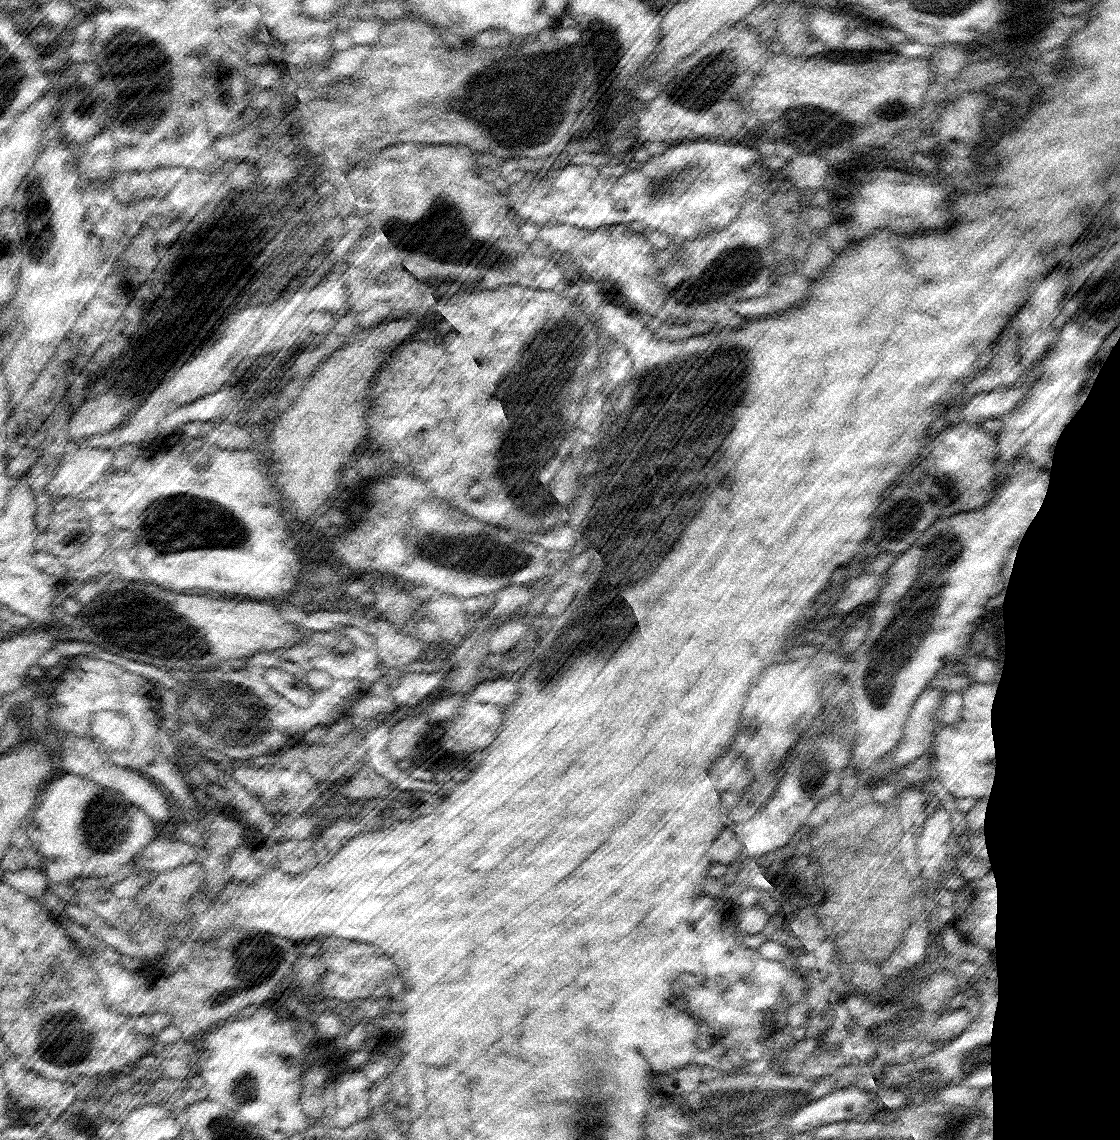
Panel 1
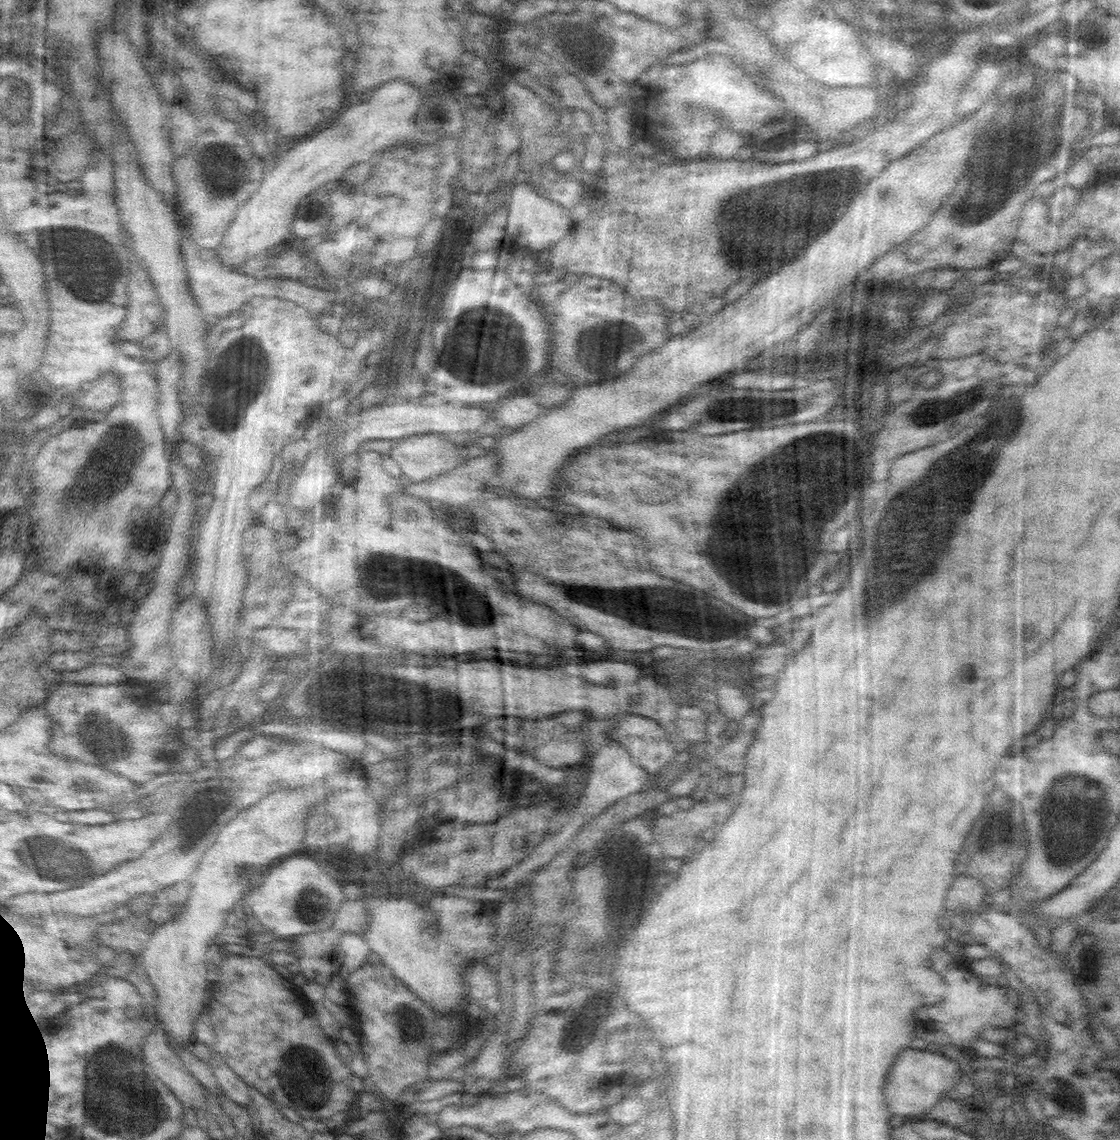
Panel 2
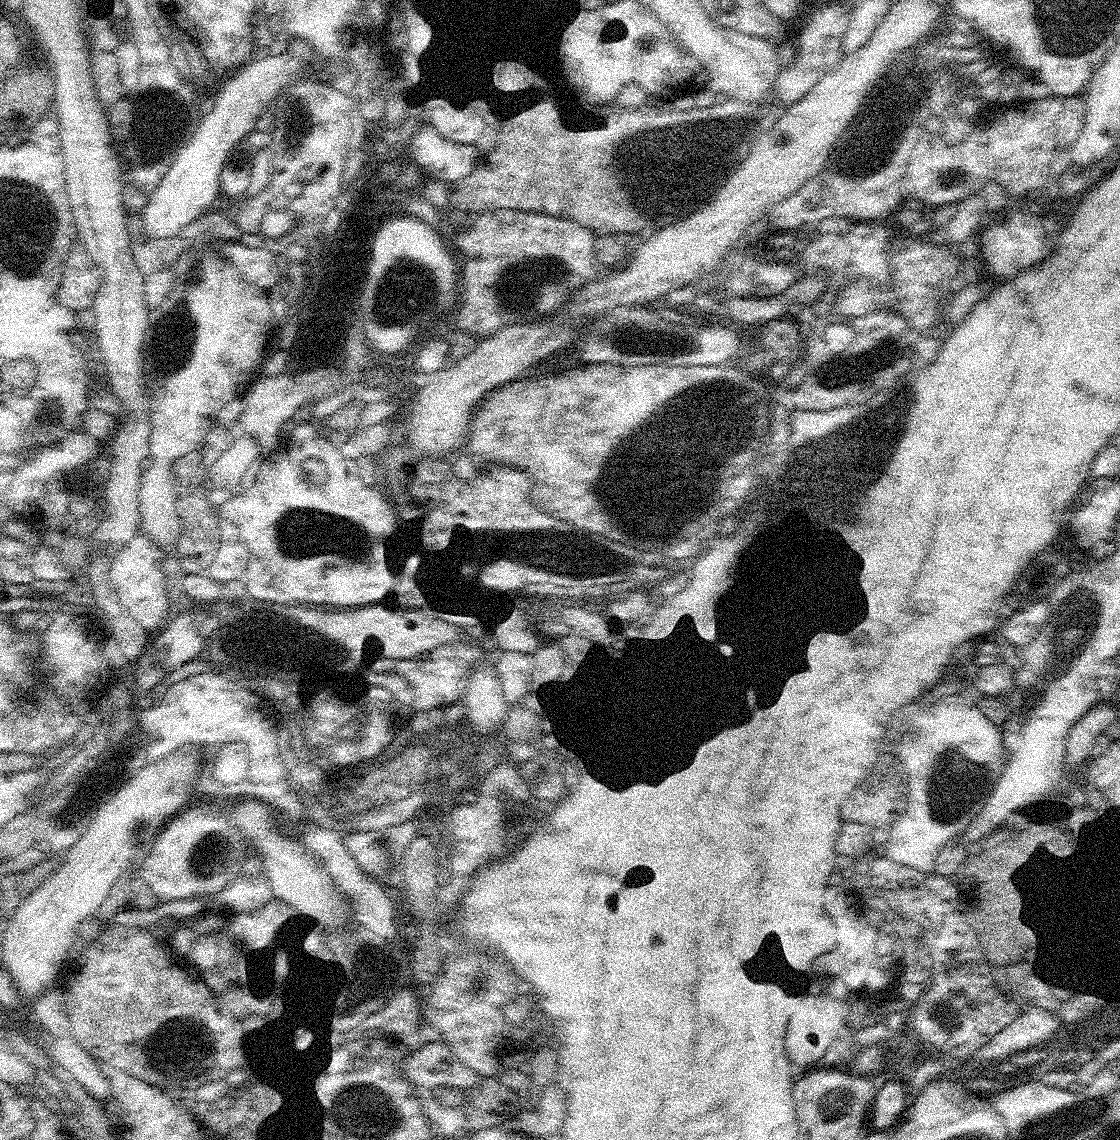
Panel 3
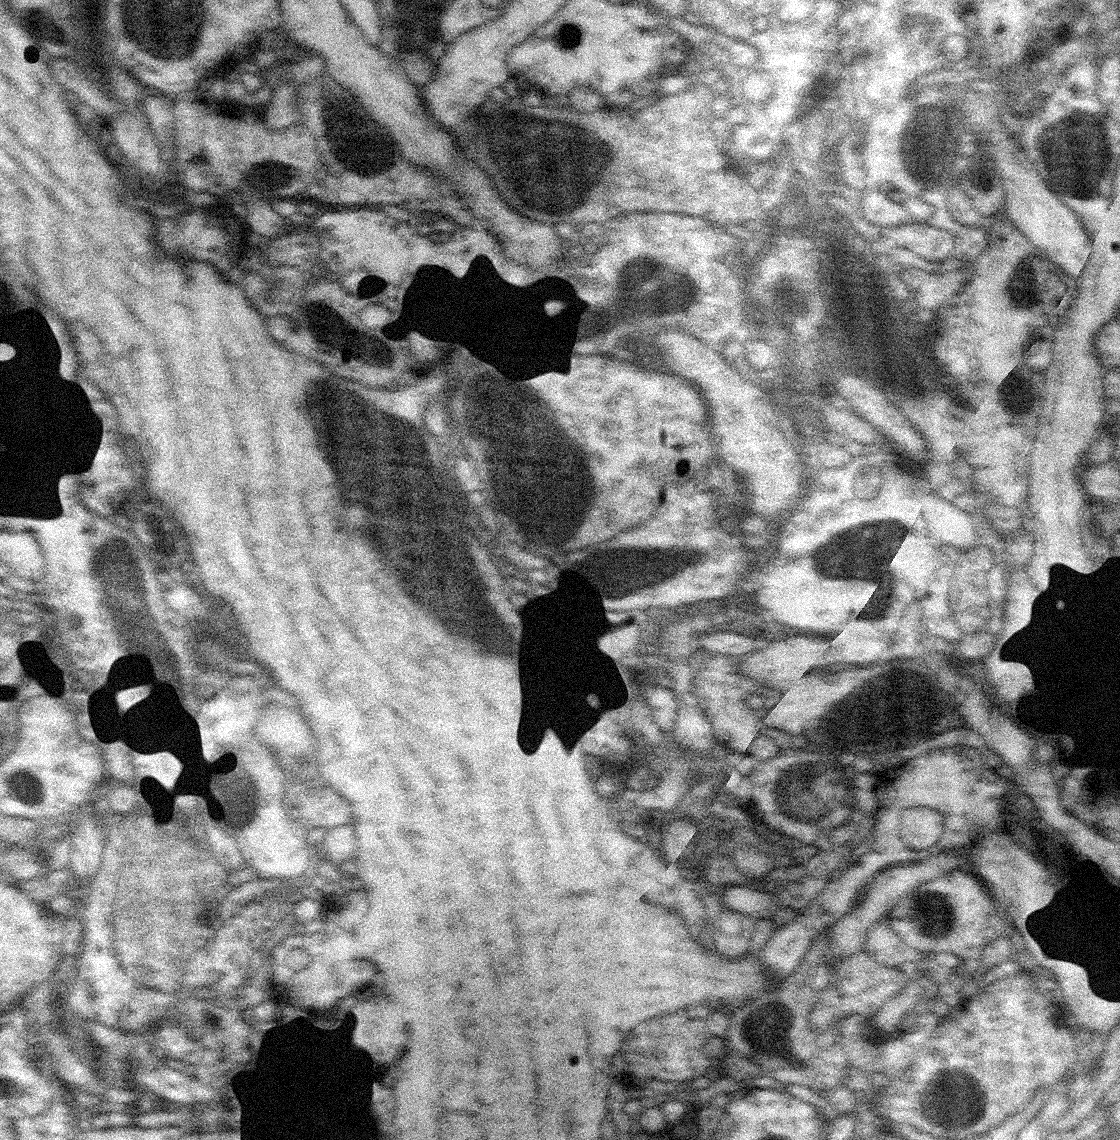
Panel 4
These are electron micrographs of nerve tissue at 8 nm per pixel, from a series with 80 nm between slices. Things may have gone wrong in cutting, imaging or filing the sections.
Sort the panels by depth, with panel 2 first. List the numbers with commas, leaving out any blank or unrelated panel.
2, 3, 4, 1

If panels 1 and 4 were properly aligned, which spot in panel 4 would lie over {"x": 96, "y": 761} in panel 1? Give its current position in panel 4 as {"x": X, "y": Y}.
{"x": 938, "y": 859}

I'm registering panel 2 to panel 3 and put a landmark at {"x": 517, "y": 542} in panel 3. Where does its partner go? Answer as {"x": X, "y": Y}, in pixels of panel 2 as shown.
{"x": 638, "y": 602}

